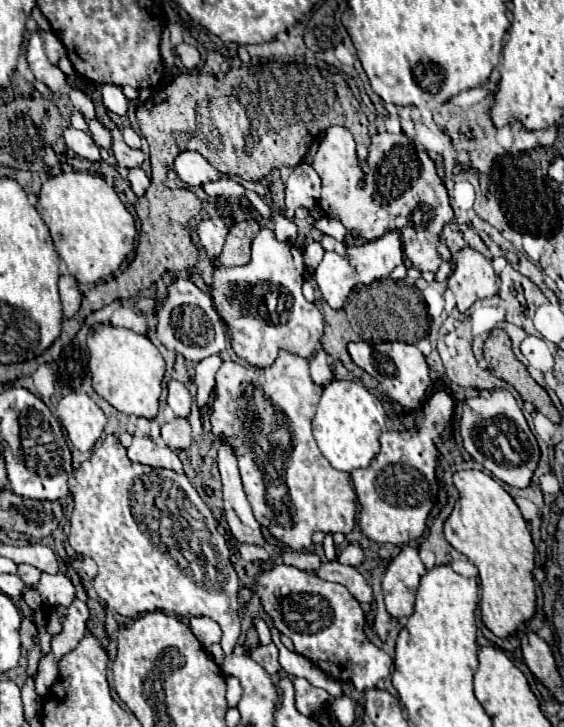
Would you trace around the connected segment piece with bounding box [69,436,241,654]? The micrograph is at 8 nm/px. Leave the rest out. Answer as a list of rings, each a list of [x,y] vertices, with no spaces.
[[[105,436],[101,446],[93,450],[91,458],[79,466],[77,484],[73,488],[73,500],[75,508],[71,514],[69,544],[77,554],[89,556],[97,562],[99,574],[93,580],[93,586],[101,602],[105,602],[117,614],[129,618],[155,610],[175,612],[179,616],[207,614],[221,624],[223,652],[233,652],[235,642],[241,634],[237,604],[239,578],[229,560],[227,542],[217,532],[217,520],[213,518],[209,506],[203,502],[203,498],[197,494],[197,490],[191,486],[183,472],[135,464],[127,458],[125,448],[119,444],[115,436]]]

